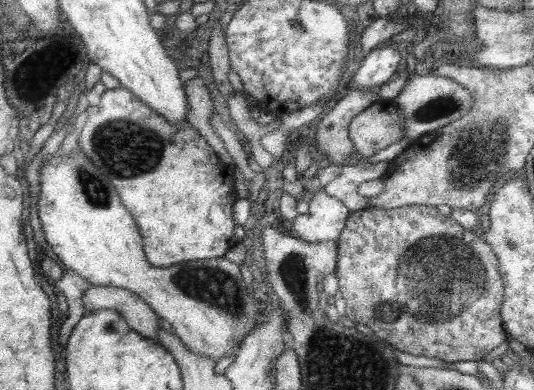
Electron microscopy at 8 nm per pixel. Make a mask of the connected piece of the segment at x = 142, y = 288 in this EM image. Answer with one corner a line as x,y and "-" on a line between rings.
80,149
50,156
42,162
40,168
40,195
37,203
37,216
44,231
46,243
56,254
66,271
88,281
90,286
120,287
126,289
144,301
164,321
172,326
176,337
187,349
199,356
208,356
210,360
222,357
234,357
239,344
245,336
256,327
257,307
253,297
246,293
242,277
238,273
238,265
220,259
204,259
204,261
184,261
172,267
152,267
144,257
140,235
130,213
120,205
116,190
108,179
86,159

